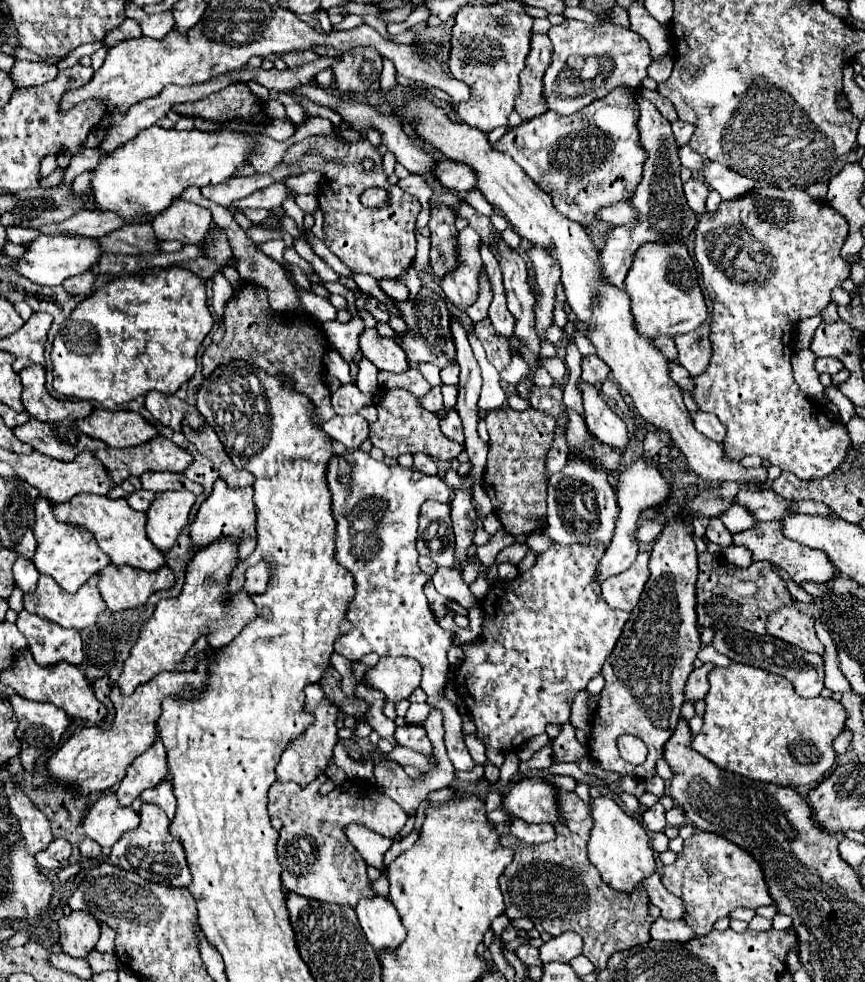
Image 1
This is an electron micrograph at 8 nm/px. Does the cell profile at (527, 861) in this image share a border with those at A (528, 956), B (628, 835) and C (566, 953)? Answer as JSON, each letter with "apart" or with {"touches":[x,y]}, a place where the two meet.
{"A":"apart","B":{"touches":[597,868]},"C":{"touches":[574,932]}}

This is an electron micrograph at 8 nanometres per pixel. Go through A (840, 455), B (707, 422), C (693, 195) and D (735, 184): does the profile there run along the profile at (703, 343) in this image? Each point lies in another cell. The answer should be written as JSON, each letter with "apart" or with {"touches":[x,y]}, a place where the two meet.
{"A":{"touches":[711,350]},"B":"apart","C":"apart","D":"apart"}

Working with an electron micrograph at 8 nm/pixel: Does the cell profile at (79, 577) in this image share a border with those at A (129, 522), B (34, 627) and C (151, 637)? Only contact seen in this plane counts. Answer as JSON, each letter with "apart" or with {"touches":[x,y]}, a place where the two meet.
{"A":{"touches":[84,528]},"B":"apart","C":"apart"}

